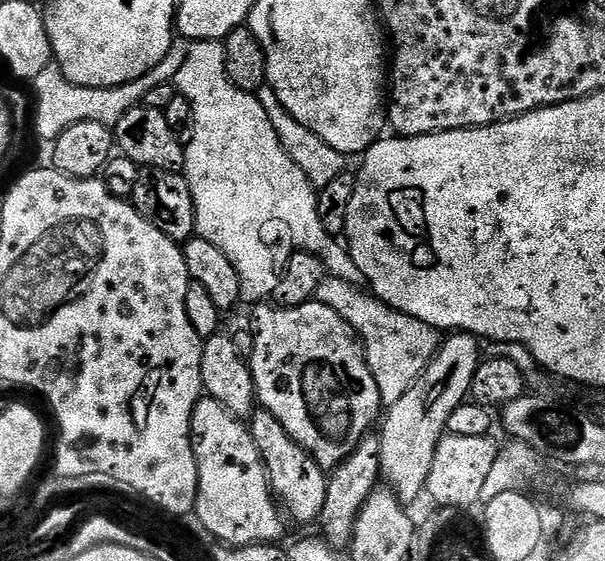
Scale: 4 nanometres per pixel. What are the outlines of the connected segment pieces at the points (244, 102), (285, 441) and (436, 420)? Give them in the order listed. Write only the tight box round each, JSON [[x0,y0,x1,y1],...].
[[174,40,364,302],[250,410,328,525],[378,332,482,502]]

